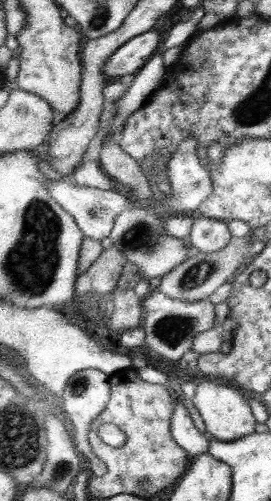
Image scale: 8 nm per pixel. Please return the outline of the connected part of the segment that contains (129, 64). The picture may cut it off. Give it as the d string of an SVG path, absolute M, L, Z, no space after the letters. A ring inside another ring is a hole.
M153 29L127 40L108 57L103 66L105 72L103 75L106 75L108 80L112 80L136 73L146 64L146 60L150 58L150 54L156 50L158 44L160 44L160 36Z

